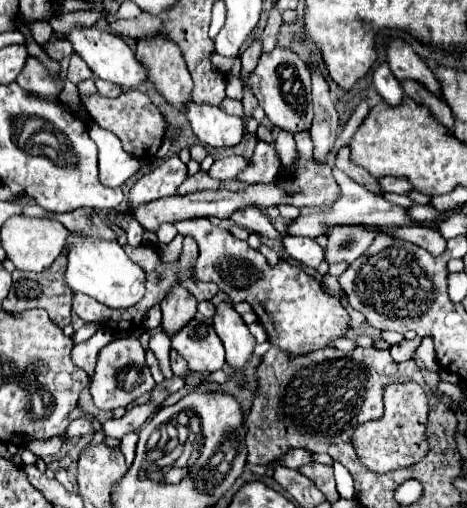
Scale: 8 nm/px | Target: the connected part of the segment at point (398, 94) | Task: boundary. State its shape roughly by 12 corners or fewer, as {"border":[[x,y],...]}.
{"border":[[388,64],[374,74],[374,88],[390,106],[400,106],[406,98],[400,80]]}

